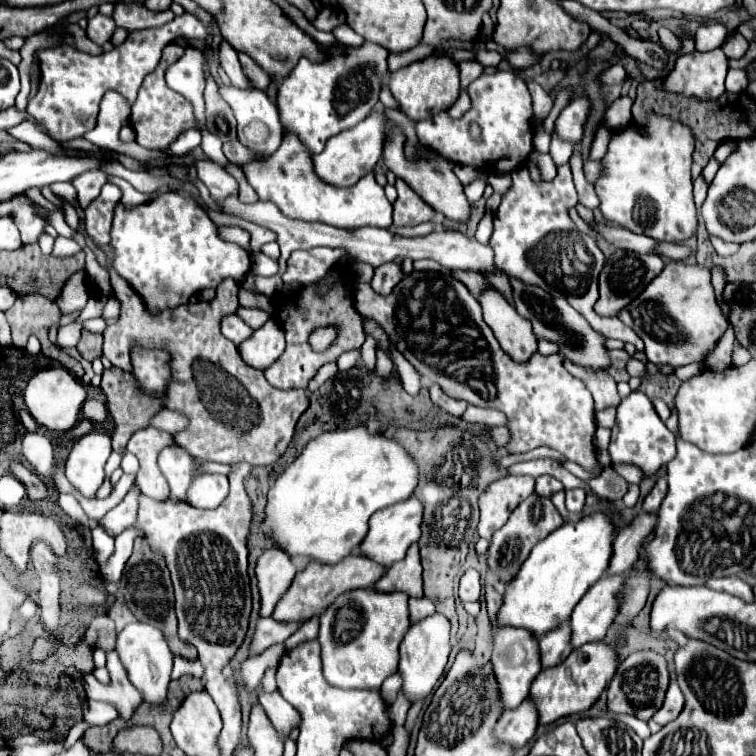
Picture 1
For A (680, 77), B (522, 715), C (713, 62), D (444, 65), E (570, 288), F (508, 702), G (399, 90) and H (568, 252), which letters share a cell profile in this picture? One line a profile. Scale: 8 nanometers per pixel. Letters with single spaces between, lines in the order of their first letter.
A C
B
D G
E H
F

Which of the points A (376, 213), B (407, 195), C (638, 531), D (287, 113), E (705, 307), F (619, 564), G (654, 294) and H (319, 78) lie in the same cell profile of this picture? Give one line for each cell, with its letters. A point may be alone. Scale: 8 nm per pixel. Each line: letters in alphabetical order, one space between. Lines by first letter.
A
B
C F
D H
E G

